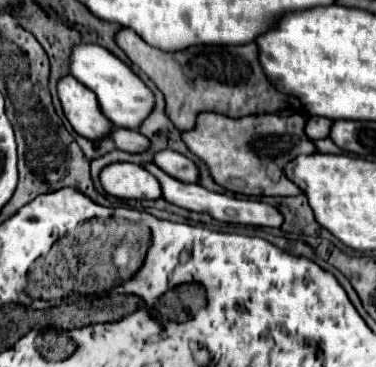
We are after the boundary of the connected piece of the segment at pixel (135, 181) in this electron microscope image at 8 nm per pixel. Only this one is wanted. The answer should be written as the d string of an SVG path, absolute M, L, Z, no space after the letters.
M109 163L99 173L105 193L121 199L157 199L161 187L157 179L135 163Z

